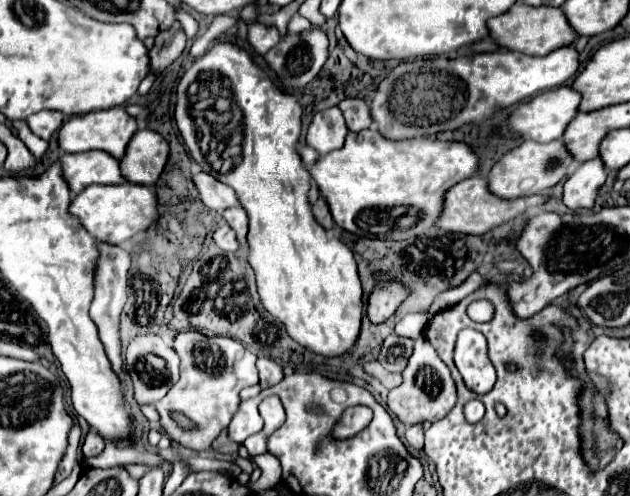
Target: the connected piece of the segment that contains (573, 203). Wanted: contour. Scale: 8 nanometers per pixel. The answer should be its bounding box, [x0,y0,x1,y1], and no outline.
[562,157,608,211]

